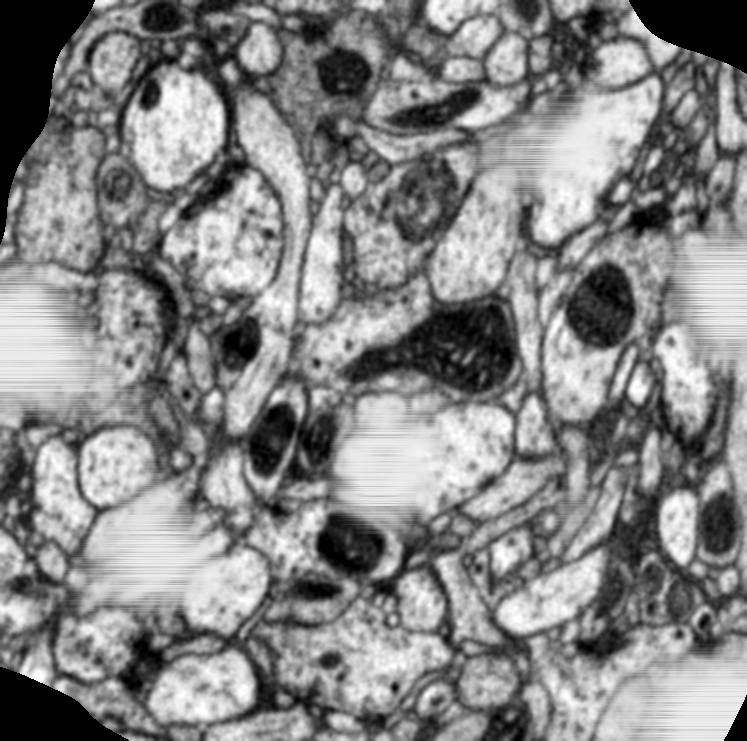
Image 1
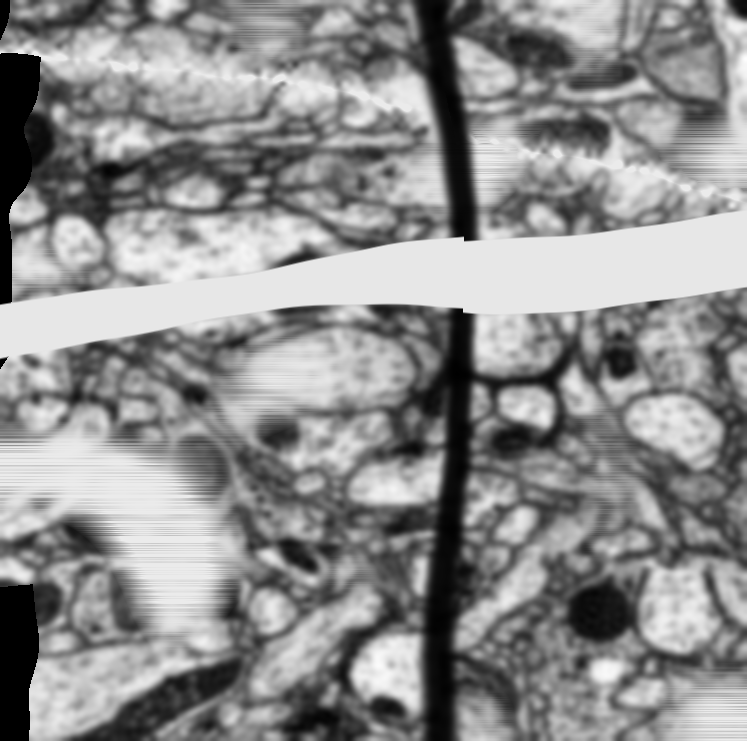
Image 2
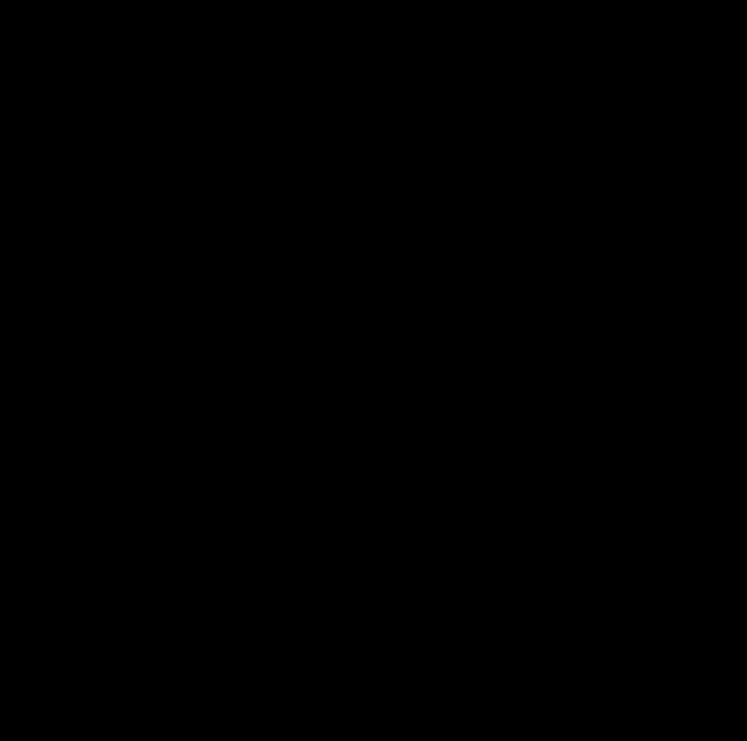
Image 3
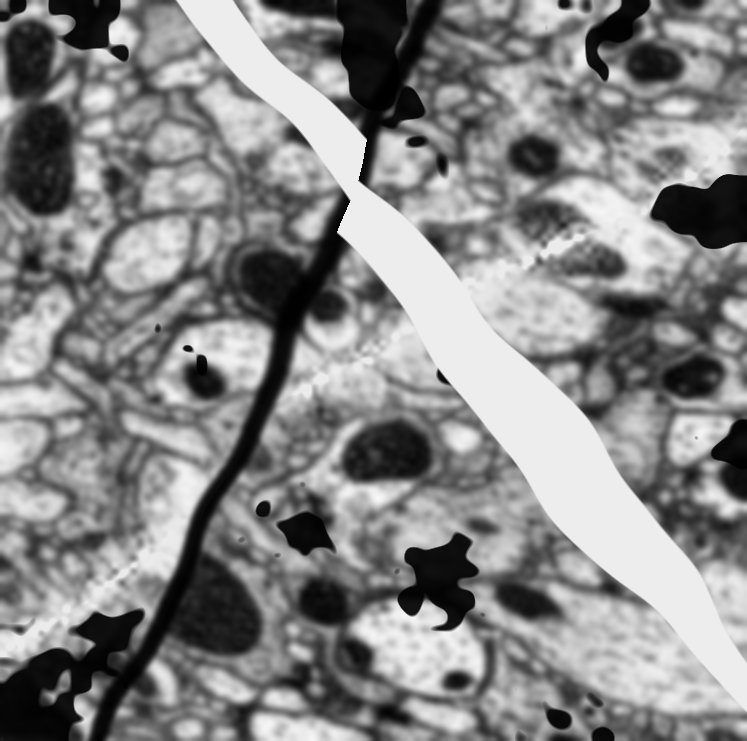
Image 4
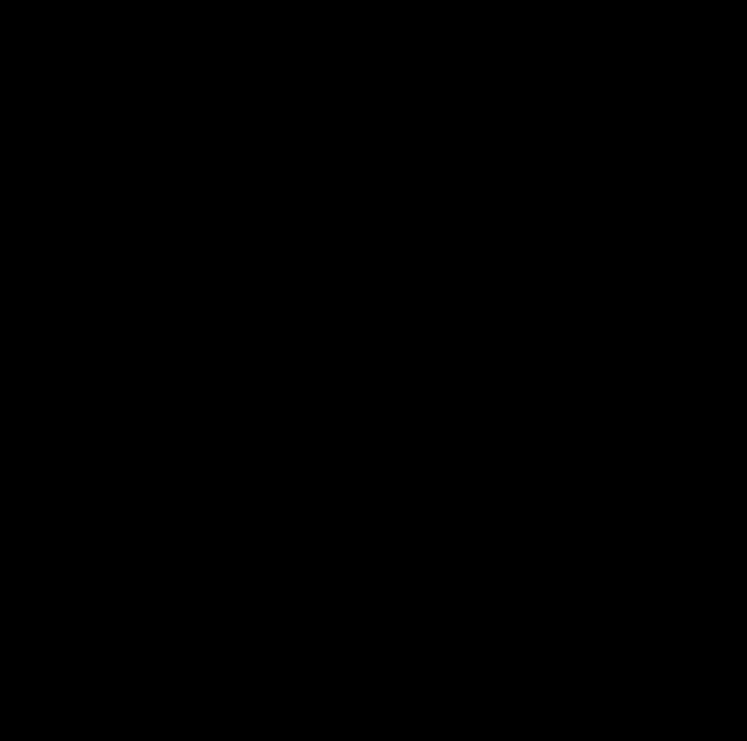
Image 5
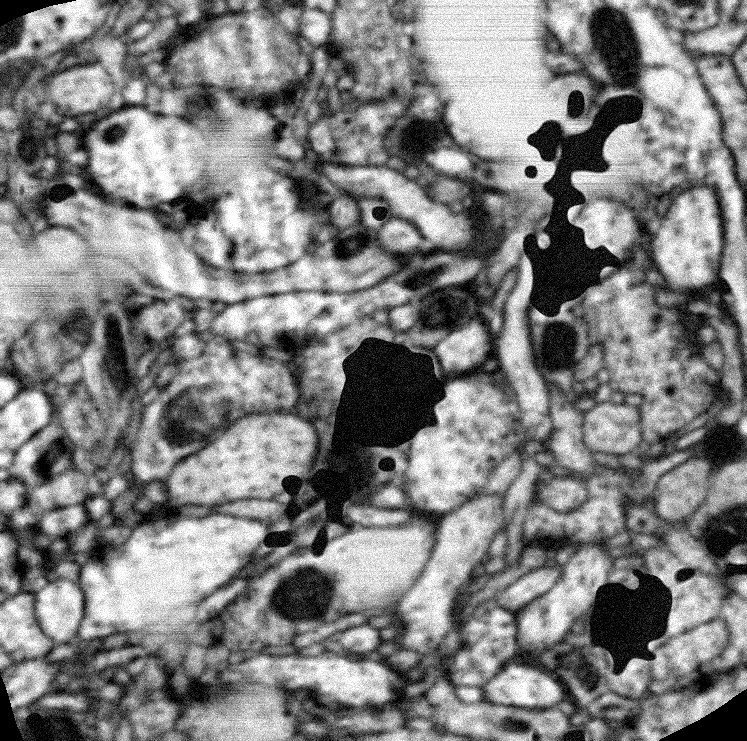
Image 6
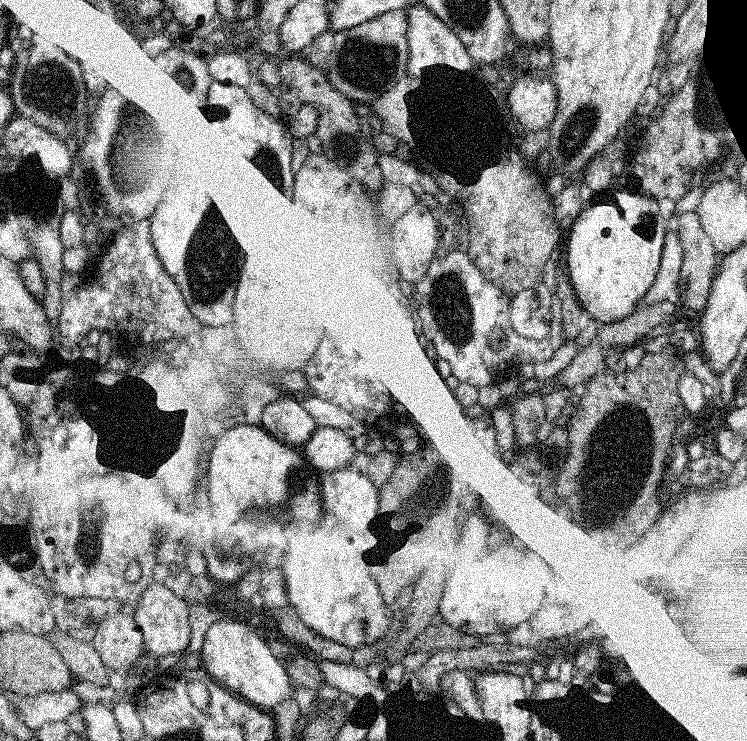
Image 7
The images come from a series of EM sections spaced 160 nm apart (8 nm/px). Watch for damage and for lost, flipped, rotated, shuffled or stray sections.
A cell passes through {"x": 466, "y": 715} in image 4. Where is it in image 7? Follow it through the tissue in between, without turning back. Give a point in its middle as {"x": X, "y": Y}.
{"x": 666, "y": 289}

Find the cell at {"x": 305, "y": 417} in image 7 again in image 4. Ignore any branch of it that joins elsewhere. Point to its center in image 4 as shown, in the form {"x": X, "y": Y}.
{"x": 330, "y": 322}

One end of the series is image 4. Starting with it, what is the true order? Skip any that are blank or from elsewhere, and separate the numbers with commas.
4, 7, 2, 6, 1

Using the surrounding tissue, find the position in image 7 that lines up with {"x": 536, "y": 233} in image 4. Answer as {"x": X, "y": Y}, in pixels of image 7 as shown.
{"x": 209, "y": 296}

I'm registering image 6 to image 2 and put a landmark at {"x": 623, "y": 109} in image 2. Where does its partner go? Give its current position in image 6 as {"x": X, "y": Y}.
{"x": 668, "y": 500}

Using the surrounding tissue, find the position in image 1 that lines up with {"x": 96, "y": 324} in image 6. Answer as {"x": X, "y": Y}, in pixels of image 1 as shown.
{"x": 342, "y": 92}

